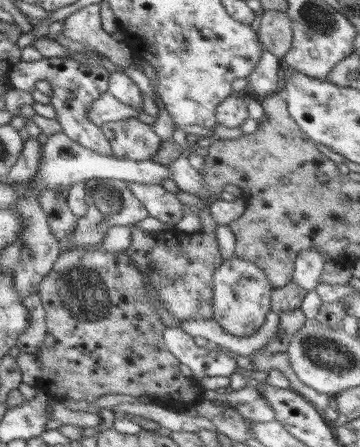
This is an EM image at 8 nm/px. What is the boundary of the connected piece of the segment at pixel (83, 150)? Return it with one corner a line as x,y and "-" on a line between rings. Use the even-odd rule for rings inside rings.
64,132
55,133
48,136
43,147
42,158
39,159
38,172
35,183
28,187
36,195
40,195
44,188
56,188
64,186
68,188
81,182
86,183
89,180
114,179
130,183
148,183
152,185
161,185
164,178
169,179
168,167
154,163
154,161
132,161
128,159
117,158
116,156
106,157
100,155
92,149
72,141

